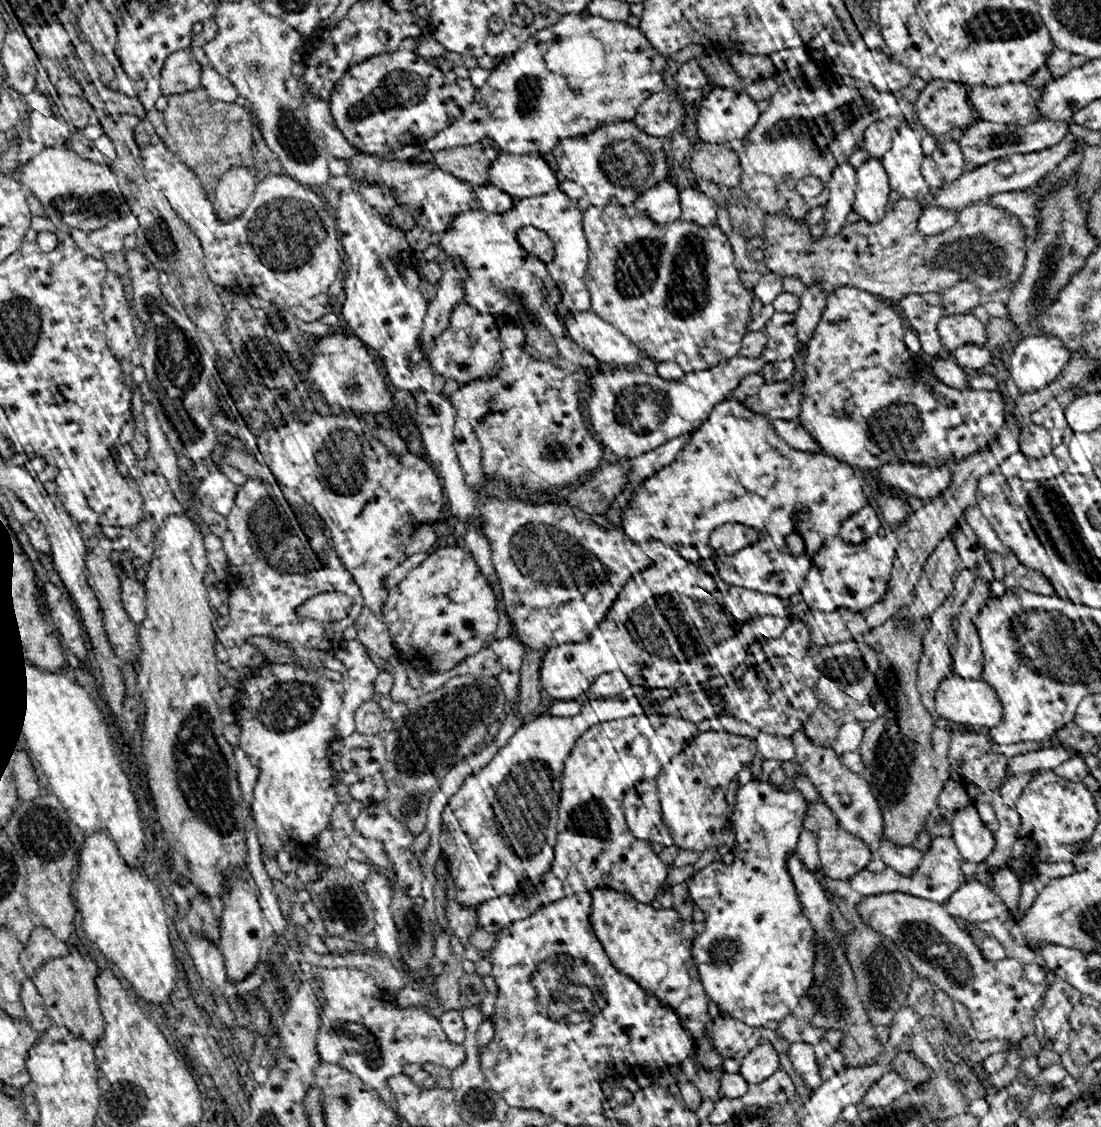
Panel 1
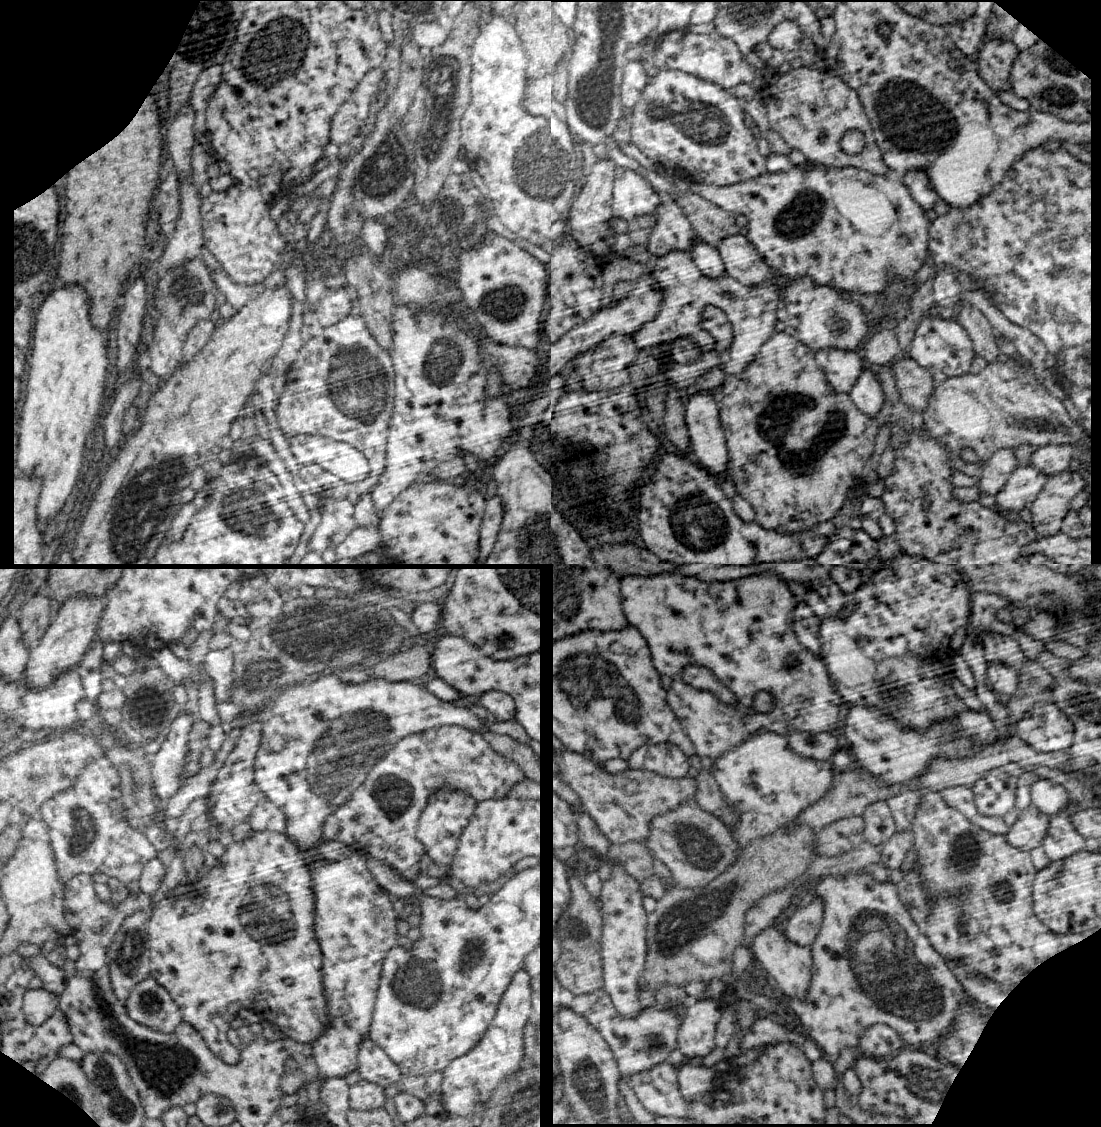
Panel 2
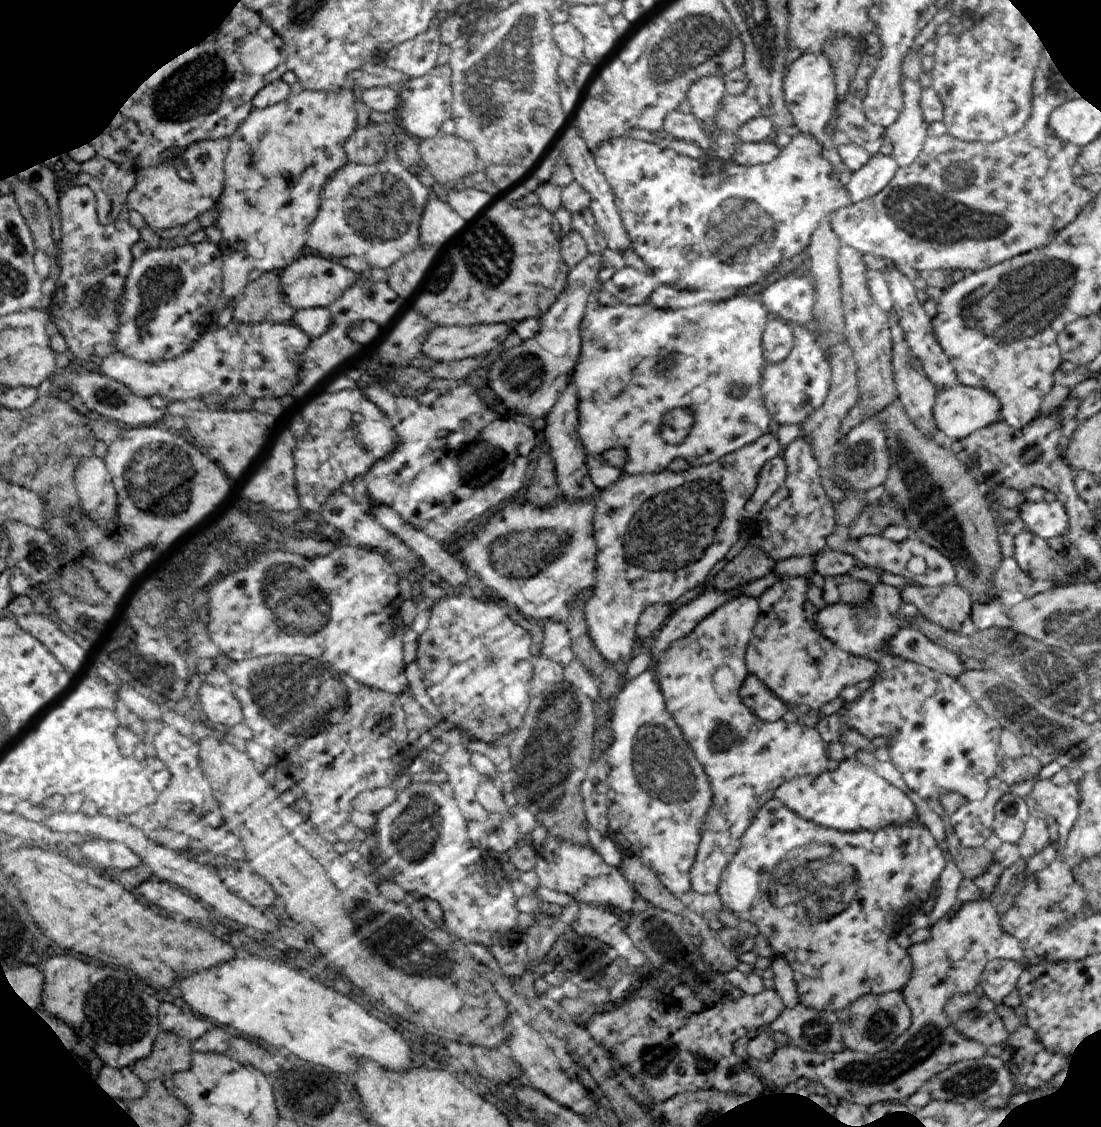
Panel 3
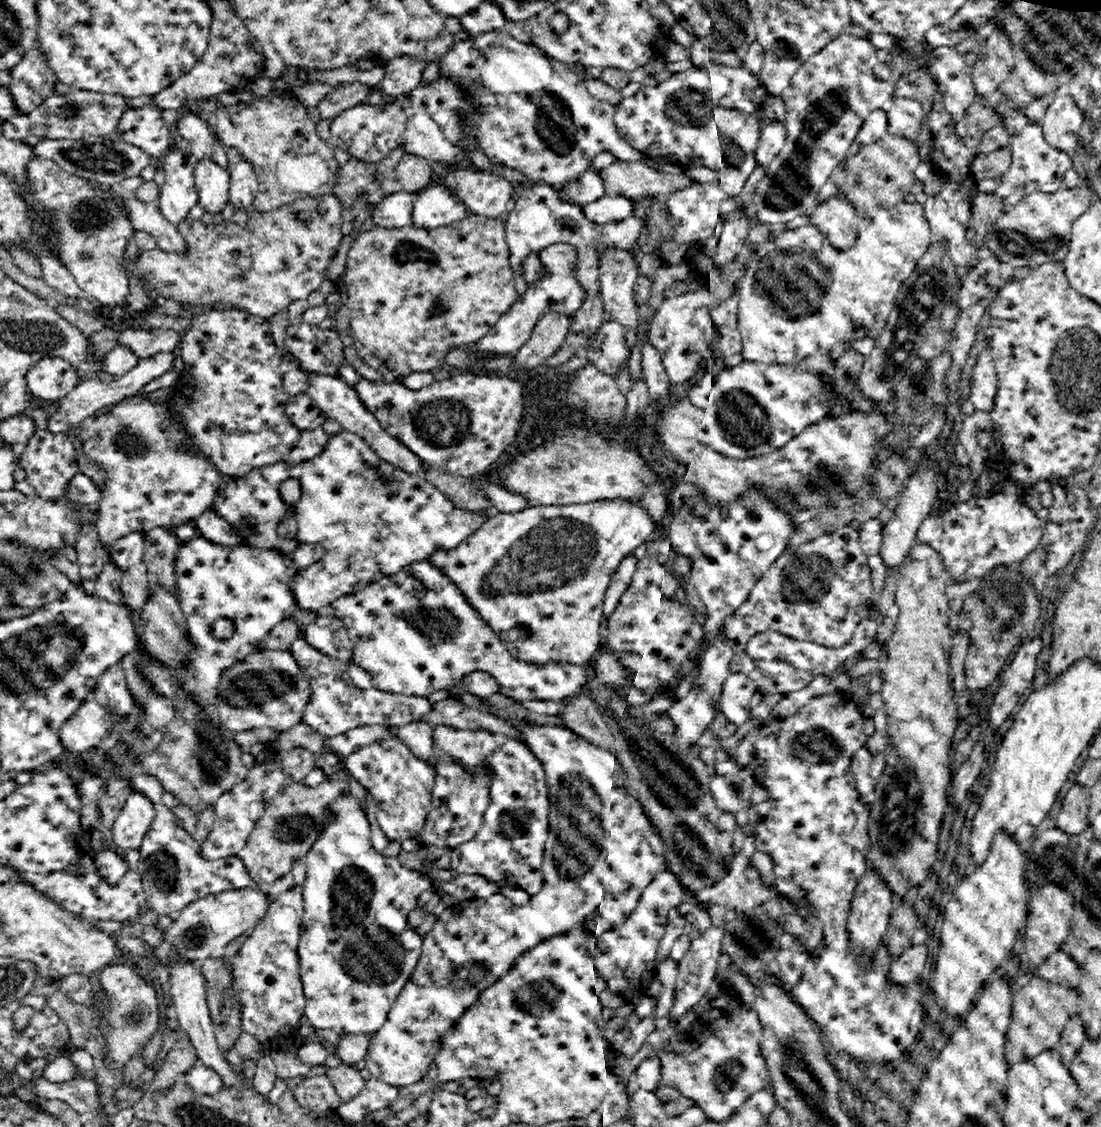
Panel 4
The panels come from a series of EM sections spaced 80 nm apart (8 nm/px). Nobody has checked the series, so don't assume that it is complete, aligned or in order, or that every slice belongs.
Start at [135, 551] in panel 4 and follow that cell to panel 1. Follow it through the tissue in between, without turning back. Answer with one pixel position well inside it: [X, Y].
[972, 551]

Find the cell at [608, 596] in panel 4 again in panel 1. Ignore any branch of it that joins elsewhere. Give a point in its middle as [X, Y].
[479, 548]

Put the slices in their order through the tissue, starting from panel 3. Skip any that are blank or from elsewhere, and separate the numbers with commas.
3, 1, 2, 4

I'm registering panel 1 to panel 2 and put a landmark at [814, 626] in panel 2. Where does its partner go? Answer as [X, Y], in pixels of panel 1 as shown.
[790, 426]

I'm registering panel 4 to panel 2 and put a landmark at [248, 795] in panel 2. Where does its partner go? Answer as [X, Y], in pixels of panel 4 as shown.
[621, 946]

